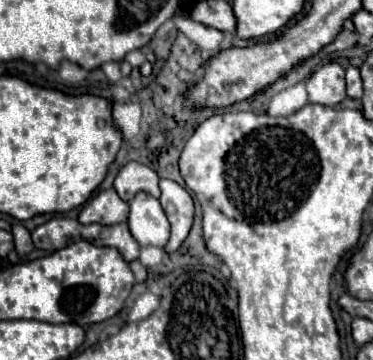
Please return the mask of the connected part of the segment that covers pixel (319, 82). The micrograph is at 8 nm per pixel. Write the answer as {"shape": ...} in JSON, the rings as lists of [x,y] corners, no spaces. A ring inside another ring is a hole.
{"shape":[[[327,63],[319,67],[307,83],[309,103],[319,105],[339,105],[347,93],[345,93],[345,69],[339,63]]]}

